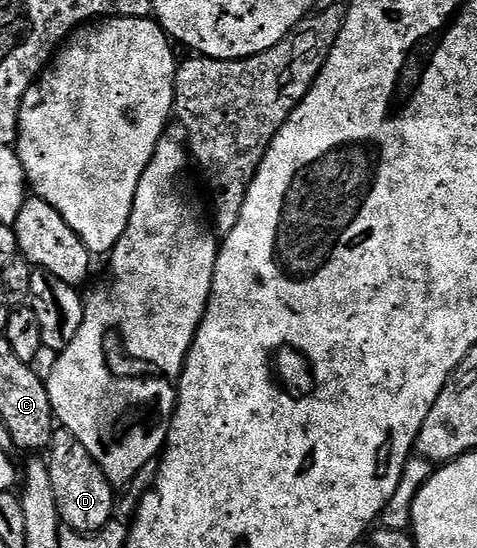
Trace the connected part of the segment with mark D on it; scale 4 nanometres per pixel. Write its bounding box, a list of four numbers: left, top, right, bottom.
[49,427,116,532]

